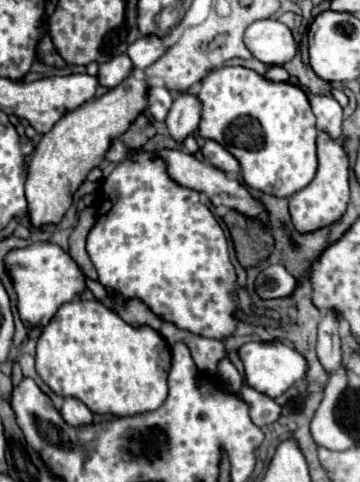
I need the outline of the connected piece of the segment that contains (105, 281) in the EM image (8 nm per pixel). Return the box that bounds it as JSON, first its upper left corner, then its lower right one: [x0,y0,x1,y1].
[87,151,239,339]

